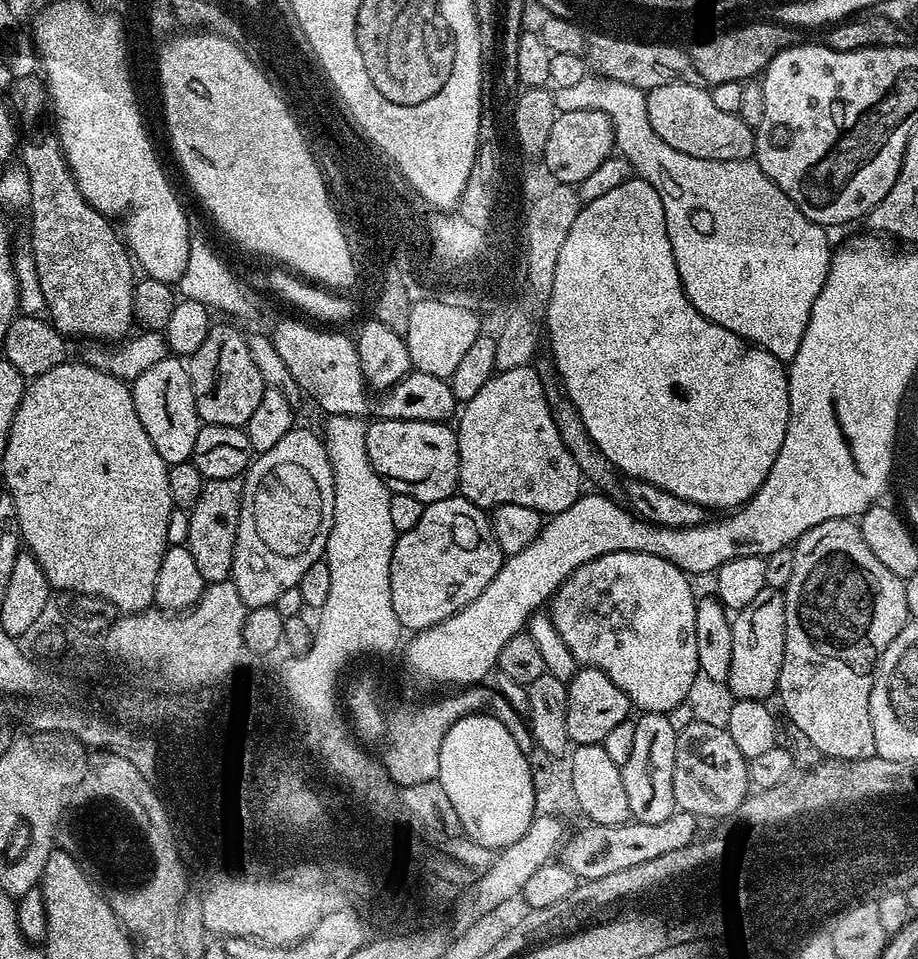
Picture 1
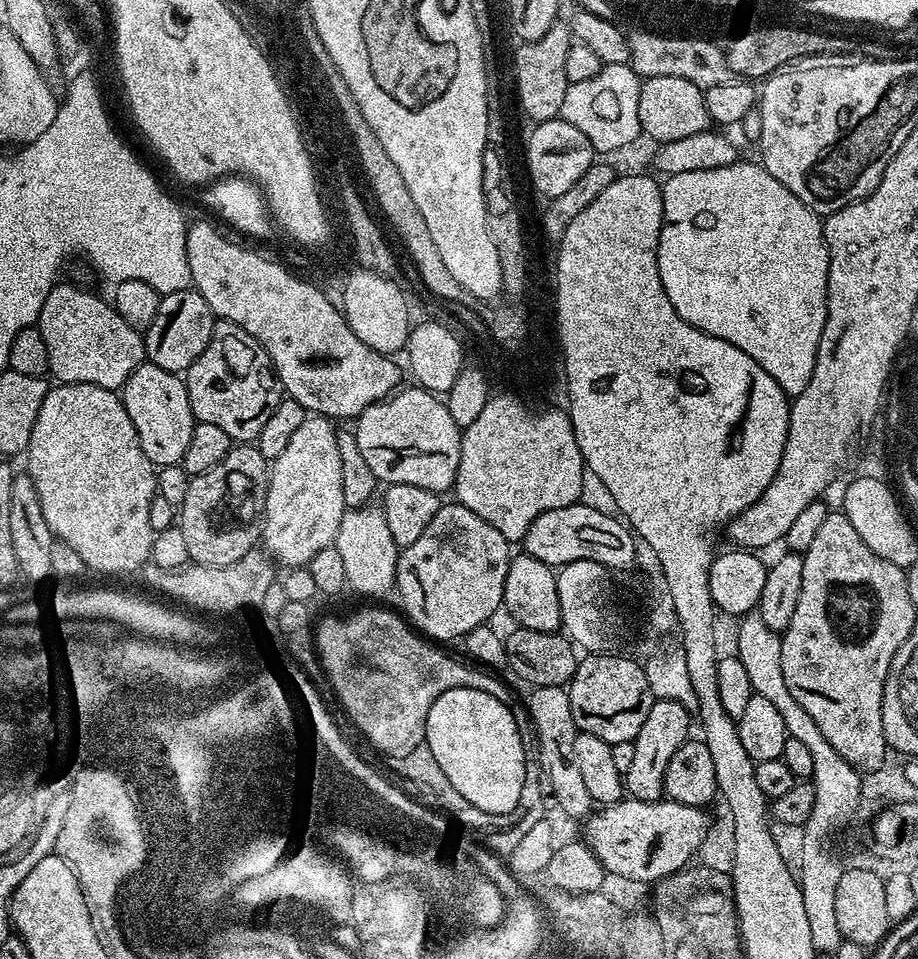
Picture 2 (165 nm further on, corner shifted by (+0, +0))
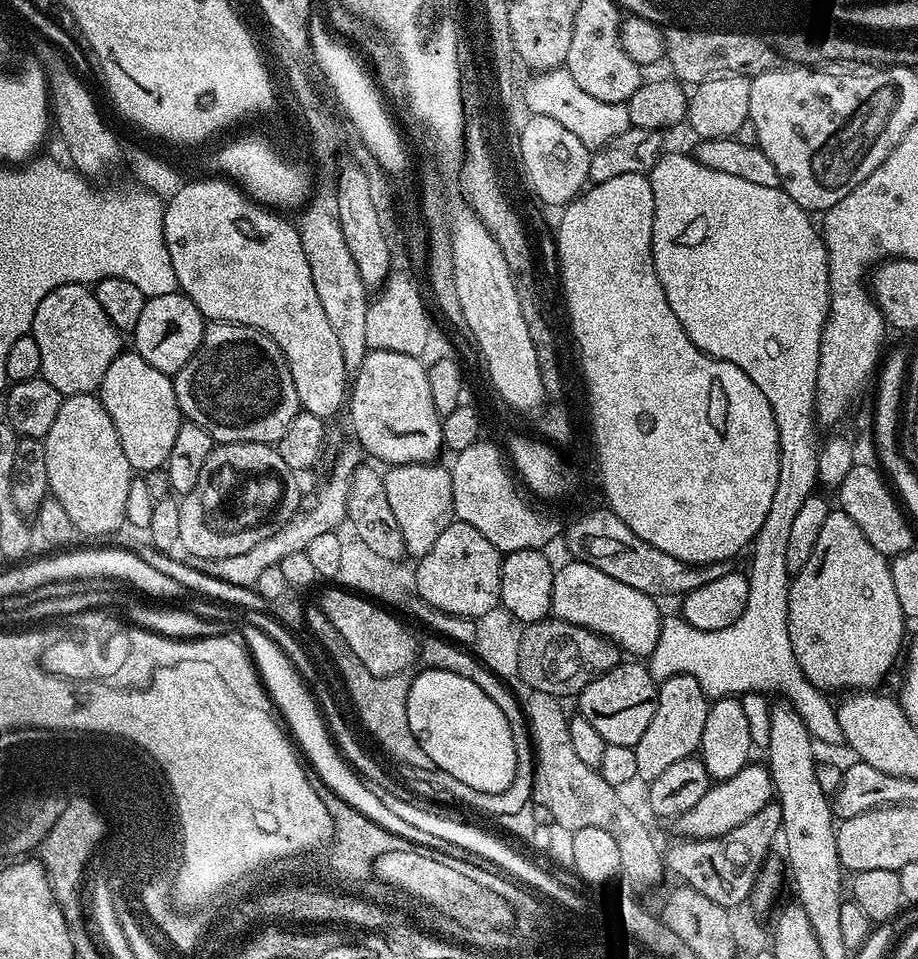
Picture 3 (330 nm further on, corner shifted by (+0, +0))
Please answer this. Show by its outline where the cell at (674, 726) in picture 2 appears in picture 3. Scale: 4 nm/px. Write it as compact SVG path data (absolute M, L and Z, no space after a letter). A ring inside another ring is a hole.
M671 676L669 680L659 681L656 689L656 709L646 734L642 734L636 743L638 758L638 777L641 781L650 782L662 774L662 770L674 766L682 758L693 755L699 749L702 730L706 727L709 697L688 676Z

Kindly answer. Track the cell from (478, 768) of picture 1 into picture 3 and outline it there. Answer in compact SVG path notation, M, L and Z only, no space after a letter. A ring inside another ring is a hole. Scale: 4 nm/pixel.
M426 670L425 676L416 680L416 689L410 693L411 722L416 728L416 737L424 740L425 747L440 759L440 764L448 767L448 772L457 772L474 786L473 792L501 792L514 782L516 755L514 754L514 734L506 714L498 710L498 702L486 698L486 694L474 684L467 685L461 676L448 676L438 670Z

